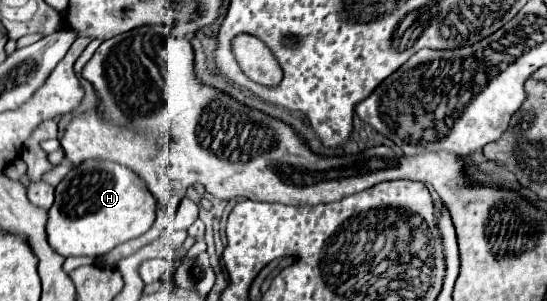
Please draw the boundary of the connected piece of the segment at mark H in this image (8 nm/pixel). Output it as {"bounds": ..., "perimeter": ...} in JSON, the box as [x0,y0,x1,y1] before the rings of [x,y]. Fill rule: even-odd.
{"bounds":[48,159,156,257],"perimeter":[[[88,159],[74,167],[56,187],[56,201],[48,211],[48,243],[64,257],[100,257],[116,245],[144,235],[156,213],[156,199],[140,175],[124,165]]]}

